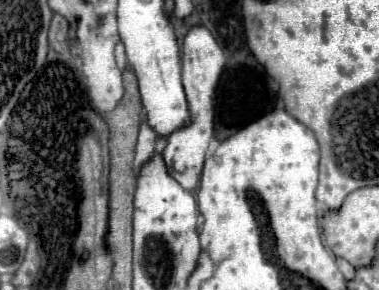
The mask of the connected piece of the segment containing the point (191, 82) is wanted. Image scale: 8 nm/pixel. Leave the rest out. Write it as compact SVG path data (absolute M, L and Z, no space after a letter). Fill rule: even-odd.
M203 25L191 27L189 33L183 39L183 55L181 55L181 65L183 65L183 87L185 95L191 107L191 125L185 129L179 129L169 135L167 147L163 151L163 161L171 173L171 177L187 191L191 191L203 169L203 159L205 151L213 139L213 107L215 107L215 87L219 83L219 75L223 73L225 67L225 53L213 39L211 31Z

